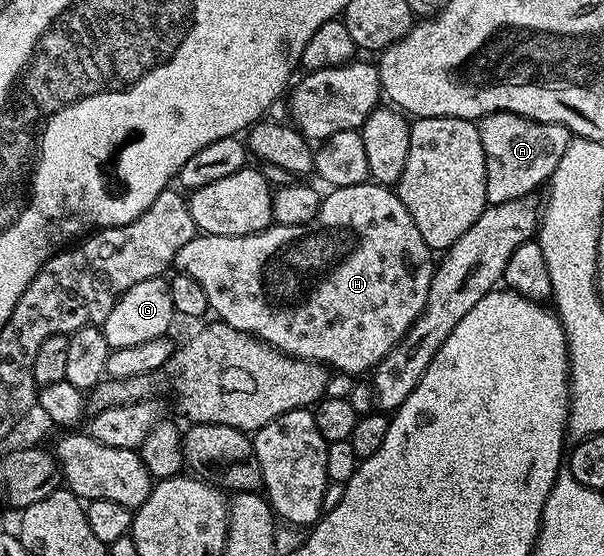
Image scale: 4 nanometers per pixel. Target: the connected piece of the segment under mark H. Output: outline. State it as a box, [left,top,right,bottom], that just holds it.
[174,183,434,375]

